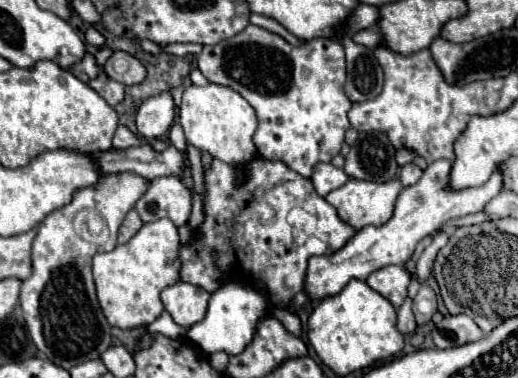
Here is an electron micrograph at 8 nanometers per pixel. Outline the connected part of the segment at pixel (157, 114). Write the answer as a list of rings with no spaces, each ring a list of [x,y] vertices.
[[[161,93],[157,97],[151,97],[143,101],[143,105],[137,111],[137,133],[141,139],[159,139],[163,137],[175,117],[175,105],[171,99],[171,93]]]

